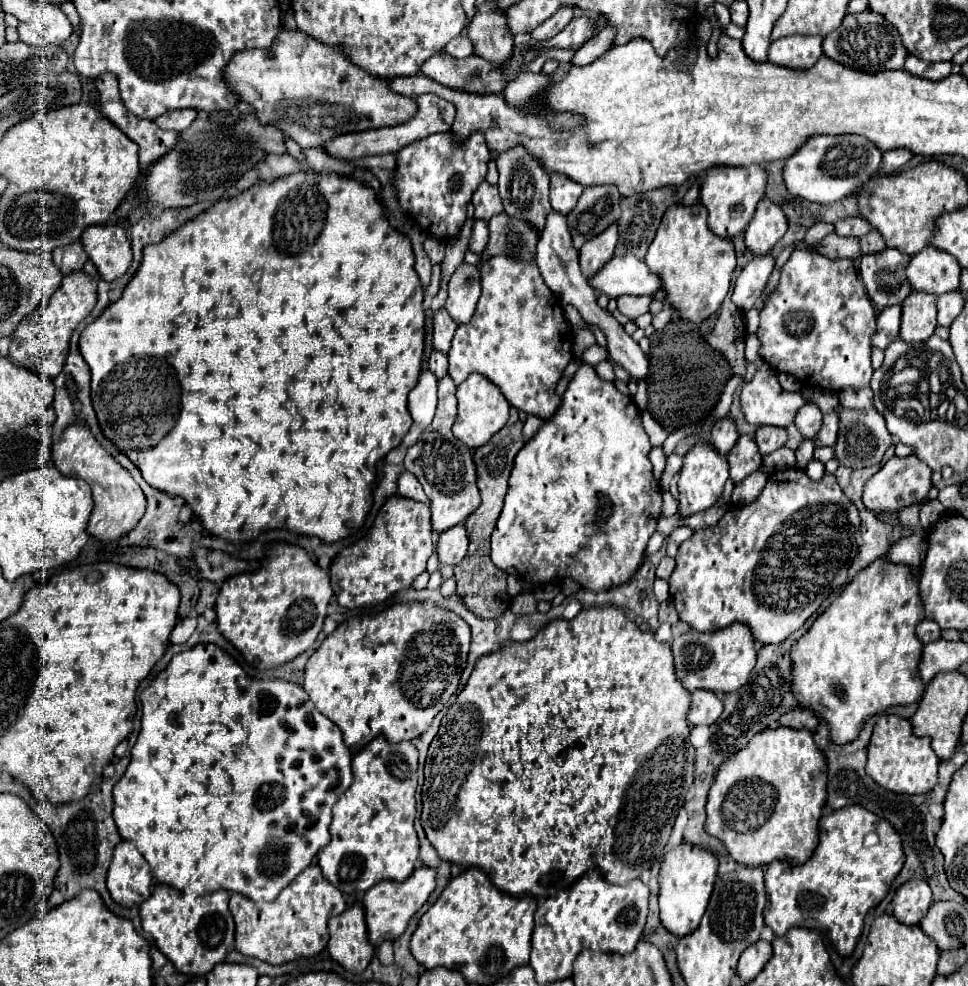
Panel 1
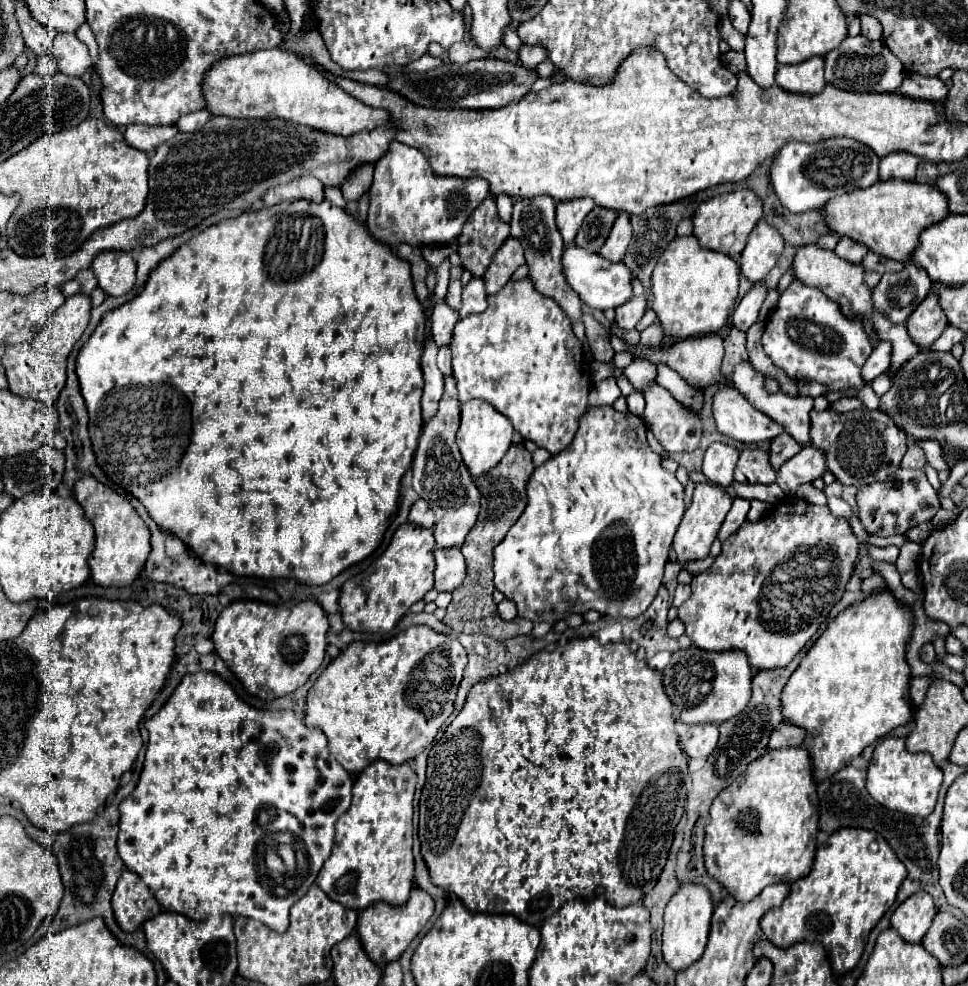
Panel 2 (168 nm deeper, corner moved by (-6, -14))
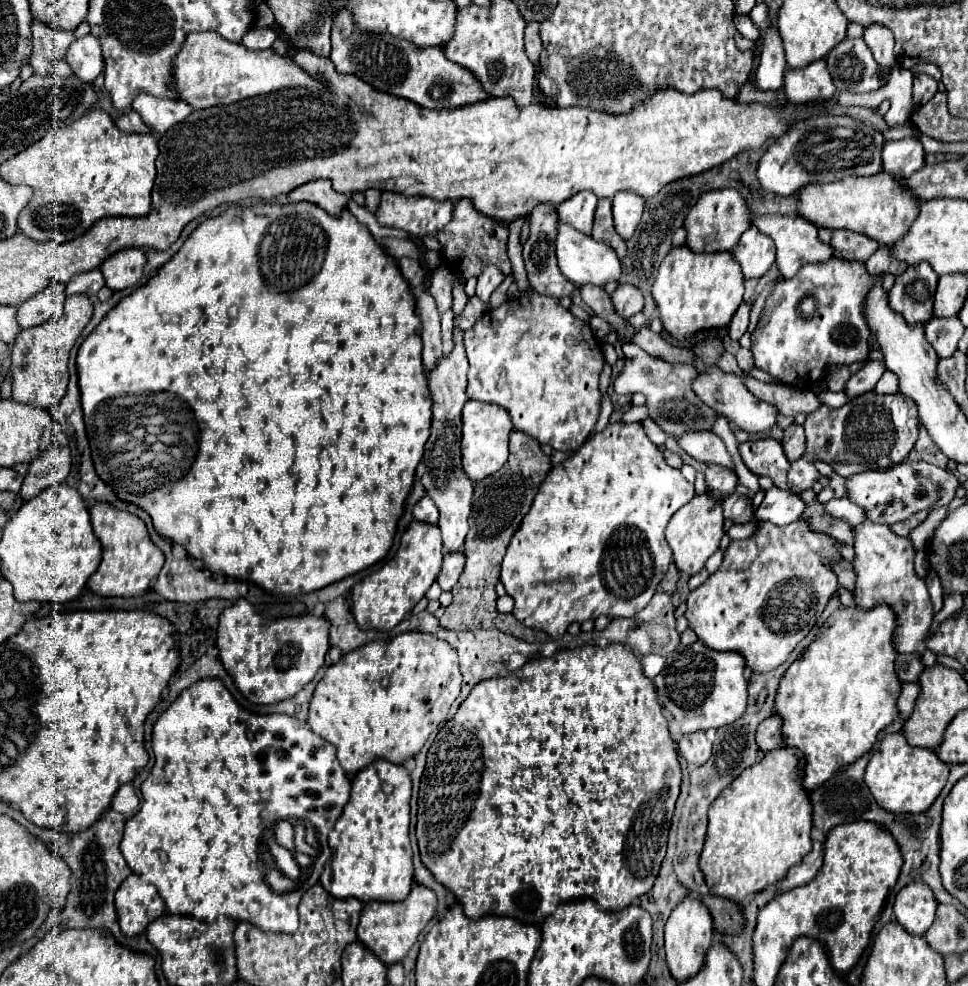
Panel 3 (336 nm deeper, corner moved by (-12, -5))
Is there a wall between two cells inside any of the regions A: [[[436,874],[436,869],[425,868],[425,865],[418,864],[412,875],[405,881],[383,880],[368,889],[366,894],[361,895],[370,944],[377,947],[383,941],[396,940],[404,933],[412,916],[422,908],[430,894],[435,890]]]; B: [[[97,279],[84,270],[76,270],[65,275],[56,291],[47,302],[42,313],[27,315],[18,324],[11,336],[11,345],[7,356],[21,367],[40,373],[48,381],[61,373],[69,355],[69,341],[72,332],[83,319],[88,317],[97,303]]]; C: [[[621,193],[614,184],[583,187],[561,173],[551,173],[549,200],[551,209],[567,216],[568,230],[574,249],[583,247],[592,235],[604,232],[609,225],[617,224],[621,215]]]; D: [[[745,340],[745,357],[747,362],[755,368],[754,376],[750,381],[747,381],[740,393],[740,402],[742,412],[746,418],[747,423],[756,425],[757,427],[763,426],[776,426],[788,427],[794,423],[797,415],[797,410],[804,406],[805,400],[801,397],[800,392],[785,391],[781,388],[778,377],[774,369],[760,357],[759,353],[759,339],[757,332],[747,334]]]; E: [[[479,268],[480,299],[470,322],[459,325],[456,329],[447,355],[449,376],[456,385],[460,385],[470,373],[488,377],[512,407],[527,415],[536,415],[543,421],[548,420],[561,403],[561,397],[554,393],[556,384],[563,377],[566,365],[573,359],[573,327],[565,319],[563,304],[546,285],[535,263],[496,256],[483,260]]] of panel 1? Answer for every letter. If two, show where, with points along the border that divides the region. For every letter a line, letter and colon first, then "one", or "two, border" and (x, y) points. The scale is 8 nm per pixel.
A: one
B: one
C: two, border (585, 188), (577, 202), (567, 216)
D: one
E: one

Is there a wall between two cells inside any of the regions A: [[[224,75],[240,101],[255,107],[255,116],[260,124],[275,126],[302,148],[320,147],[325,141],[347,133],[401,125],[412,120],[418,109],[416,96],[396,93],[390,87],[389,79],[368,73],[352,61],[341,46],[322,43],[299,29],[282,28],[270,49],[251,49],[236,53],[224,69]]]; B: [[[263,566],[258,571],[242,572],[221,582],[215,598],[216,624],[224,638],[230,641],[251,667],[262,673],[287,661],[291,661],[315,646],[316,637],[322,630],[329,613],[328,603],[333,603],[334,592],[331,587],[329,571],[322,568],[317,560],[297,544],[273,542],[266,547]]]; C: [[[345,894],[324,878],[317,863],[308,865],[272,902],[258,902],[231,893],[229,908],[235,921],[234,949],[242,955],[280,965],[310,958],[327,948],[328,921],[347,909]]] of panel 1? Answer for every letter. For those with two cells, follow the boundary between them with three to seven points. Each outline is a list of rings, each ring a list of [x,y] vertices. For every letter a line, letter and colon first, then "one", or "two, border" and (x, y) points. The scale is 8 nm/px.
A: one
B: one
C: one

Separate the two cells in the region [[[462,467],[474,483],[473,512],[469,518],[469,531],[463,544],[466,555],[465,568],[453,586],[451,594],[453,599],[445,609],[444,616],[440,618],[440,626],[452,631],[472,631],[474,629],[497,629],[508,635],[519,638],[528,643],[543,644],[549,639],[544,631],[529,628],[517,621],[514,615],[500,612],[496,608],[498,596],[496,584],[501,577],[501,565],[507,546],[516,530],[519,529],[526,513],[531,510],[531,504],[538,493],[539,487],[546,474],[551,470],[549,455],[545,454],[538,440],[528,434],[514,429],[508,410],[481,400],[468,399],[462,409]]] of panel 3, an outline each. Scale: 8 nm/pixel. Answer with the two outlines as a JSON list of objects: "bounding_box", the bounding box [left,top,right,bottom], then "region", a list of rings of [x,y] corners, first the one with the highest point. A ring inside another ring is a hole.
[{"bounding_box":[462,399,514,483],"region":[[[468,399],[462,409],[462,467],[472,483],[478,482],[504,467],[509,458],[509,436],[514,429],[508,410],[481,400]]]},{"bounding_box":[439,429,551,645],"region":[[[513,429],[509,436],[509,458],[504,467],[474,483],[473,512],[463,544],[466,565],[451,590],[453,599],[445,608],[444,616],[439,619],[440,626],[452,631],[497,629],[525,642],[539,645],[549,639],[546,632],[529,628],[517,621],[514,615],[497,610],[498,596],[495,586],[500,581],[501,565],[510,539],[519,529],[526,513],[531,510],[532,501],[551,467],[550,457],[543,452],[538,440]]]}]

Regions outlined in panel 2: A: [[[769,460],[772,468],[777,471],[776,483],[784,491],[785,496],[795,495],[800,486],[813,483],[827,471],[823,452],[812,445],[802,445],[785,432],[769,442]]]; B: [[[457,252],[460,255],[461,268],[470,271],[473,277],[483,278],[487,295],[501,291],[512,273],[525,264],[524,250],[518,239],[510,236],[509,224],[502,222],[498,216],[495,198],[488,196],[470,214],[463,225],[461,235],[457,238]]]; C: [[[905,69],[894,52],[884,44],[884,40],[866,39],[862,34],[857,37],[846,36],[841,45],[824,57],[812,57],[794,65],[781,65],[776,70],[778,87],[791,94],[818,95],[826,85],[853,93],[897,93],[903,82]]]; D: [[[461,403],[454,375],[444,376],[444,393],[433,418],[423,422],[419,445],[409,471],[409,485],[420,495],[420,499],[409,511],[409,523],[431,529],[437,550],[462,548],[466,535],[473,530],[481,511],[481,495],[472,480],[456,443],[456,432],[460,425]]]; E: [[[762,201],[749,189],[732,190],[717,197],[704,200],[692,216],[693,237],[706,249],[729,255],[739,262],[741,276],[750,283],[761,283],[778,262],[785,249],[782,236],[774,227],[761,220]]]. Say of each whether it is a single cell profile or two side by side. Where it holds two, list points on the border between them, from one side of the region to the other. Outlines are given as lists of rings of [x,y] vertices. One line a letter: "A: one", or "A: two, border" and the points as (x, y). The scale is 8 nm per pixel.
A: two, border (805, 445), (787, 460), (778, 471)
B: two, border (510, 236), (493, 255), (482, 275), (483, 277)
C: two, border (823, 57), (824, 79), (827, 84)
D: two, border (420, 498), (428, 504), (434, 515), (433, 527)
E: two, border (760, 219), (747, 236), (745, 245), (739, 255), (739, 261)

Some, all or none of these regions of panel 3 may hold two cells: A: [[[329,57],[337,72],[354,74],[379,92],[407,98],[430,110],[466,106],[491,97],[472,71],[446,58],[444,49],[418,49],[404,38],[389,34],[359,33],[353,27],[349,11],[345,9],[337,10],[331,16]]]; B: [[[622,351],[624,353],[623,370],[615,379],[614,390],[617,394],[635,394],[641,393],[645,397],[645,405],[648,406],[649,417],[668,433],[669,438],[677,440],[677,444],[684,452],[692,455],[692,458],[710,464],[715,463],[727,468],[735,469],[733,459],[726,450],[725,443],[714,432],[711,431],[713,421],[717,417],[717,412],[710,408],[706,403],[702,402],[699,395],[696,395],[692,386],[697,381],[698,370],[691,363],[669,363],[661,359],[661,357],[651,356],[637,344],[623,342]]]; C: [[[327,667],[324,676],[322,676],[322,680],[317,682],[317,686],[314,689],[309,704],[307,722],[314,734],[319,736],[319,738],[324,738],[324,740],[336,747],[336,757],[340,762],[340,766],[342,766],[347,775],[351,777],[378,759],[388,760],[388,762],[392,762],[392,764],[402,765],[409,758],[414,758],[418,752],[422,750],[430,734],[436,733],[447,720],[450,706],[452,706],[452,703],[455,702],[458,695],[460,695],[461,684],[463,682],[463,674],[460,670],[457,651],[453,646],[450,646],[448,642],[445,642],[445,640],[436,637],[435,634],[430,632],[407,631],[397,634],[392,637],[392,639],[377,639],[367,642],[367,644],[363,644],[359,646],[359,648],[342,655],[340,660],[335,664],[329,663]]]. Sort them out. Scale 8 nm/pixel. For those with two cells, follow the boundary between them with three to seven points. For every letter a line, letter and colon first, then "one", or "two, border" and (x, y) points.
A: one
B: two, border (710, 430), (689, 430), (682, 433), (677, 439)
C: one

